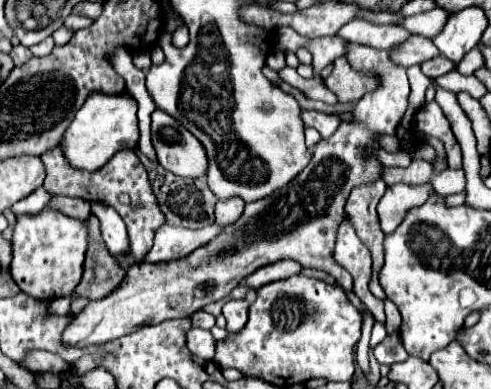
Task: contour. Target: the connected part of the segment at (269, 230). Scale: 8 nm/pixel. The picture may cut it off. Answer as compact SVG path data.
M349 44L345 56L355 70L377 72L381 76L381 86L375 92L365 94L355 104L351 120L341 122L339 130L331 138L317 142L309 166L285 188L273 192L267 200L249 202L237 222L229 224L225 232L213 240L213 244L197 248L193 256L185 256L185 260L157 264L143 262L129 266L125 280L115 292L111 292L105 300L89 302L87 308L71 318L61 334L65 346L89 348L137 332L147 324L187 318L207 304L225 298L257 268L283 258L293 258L301 262L303 268L323 270L331 274L345 292L353 292L351 274L333 258L337 228L345 220L343 208L349 192L355 186L373 184L383 176L385 166L377 158L379 150L375 150L367 138L363 140L363 136L395 136L395 130L407 110L409 82L405 68L393 64L387 50Z

